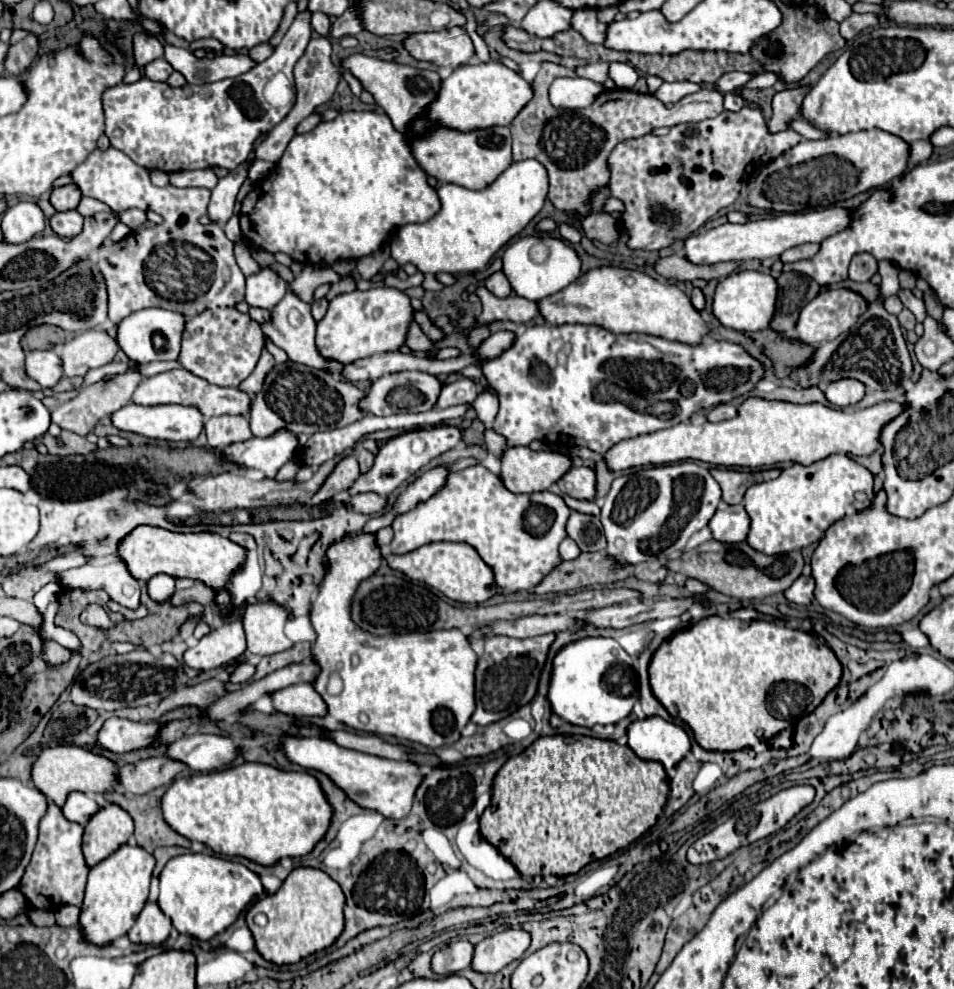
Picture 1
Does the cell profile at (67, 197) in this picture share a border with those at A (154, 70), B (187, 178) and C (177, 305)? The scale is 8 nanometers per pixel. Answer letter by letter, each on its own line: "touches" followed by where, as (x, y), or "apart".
A: apart
B: apart
C: touches (78, 188)

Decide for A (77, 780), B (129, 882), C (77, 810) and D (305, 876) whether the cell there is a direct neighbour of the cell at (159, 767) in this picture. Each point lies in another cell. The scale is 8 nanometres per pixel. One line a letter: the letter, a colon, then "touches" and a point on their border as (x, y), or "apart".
A: touches (114, 774)
B: apart
C: apart
D: apart

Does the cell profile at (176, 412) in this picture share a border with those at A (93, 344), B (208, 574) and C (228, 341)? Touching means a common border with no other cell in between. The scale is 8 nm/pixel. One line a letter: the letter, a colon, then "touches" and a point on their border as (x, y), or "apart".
A: apart
B: apart
C: apart

